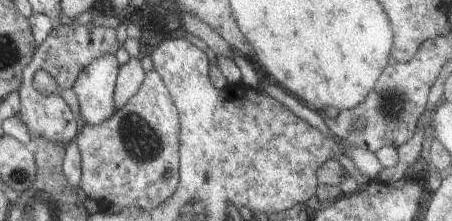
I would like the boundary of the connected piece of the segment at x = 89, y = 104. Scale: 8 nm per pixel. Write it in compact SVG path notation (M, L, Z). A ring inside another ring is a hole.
M105 54L78 75L72 88L77 94L80 116L86 125L97 126L114 115L114 89L119 68L117 58Z

